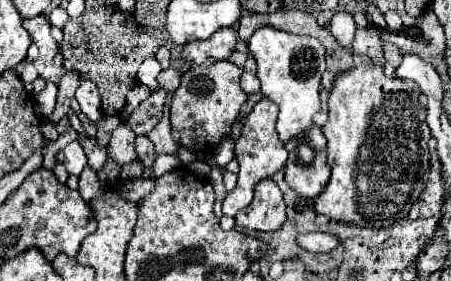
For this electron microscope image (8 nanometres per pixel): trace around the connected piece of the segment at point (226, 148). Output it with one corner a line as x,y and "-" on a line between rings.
225,138
225,140
217,146
213,160
215,160
217,166
225,168
225,166
233,160
233,156
235,156
235,154
233,154
233,140
231,140
231,138

